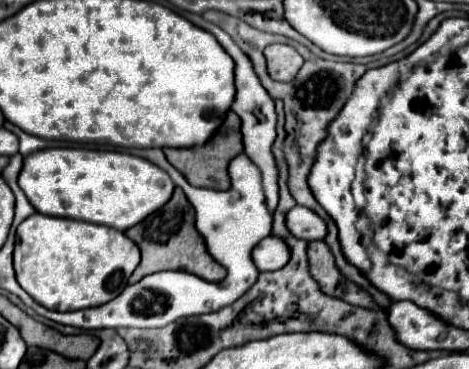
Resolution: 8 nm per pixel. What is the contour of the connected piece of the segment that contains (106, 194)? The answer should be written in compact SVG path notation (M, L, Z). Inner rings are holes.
M94 149L36 151L24 159L18 183L38 213L108 225L118 231L126 231L130 225L144 221L160 209L174 191L168 173L148 159Z

